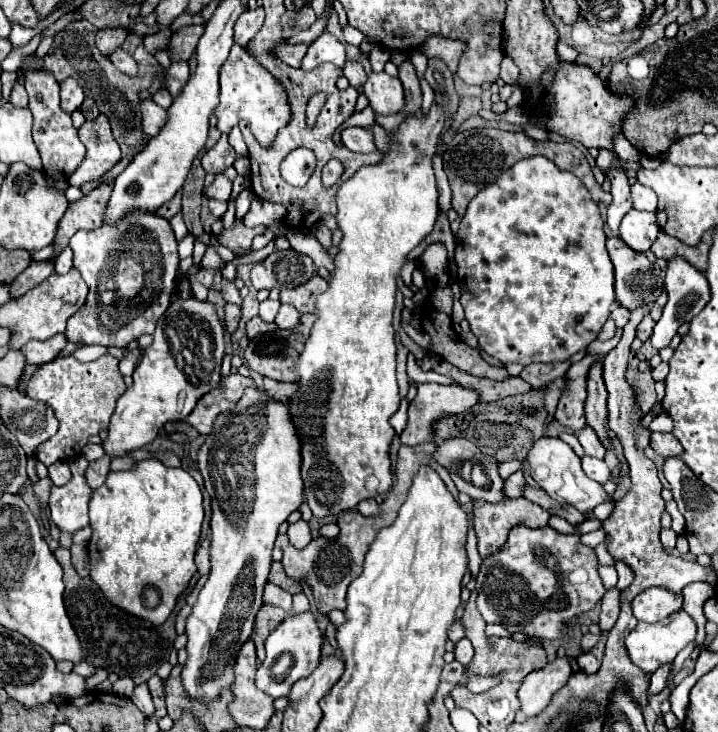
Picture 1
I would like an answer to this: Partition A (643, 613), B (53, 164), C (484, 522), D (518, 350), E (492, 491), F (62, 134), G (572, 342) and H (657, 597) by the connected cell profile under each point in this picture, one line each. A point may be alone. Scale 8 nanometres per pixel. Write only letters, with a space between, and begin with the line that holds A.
A H
B F
C
D G
E

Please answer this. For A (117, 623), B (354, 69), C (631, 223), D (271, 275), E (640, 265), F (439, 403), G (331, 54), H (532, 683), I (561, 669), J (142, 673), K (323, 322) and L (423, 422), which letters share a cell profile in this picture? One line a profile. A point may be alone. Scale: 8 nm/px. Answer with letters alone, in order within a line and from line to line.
A J
B
C
D
E
F L
G
H I
K

